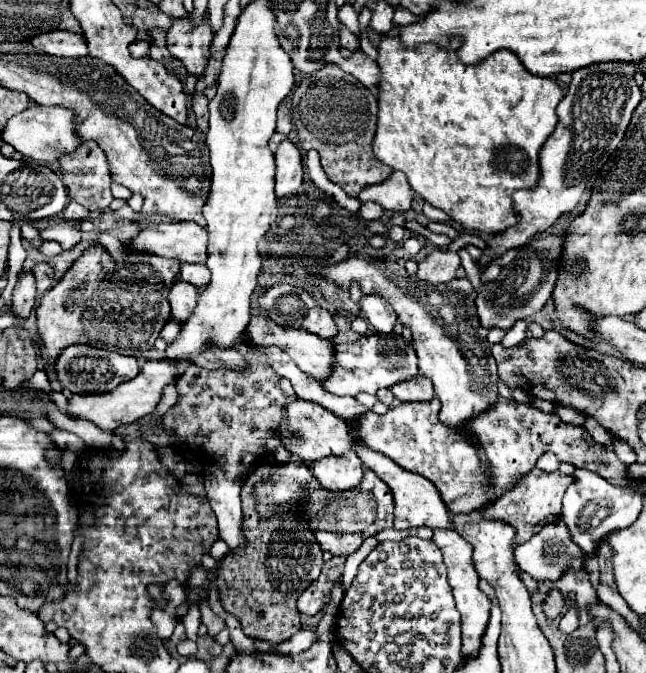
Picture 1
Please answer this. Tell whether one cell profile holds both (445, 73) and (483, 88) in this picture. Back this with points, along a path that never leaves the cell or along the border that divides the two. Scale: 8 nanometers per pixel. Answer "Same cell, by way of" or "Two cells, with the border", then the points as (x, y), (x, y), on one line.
Same cell, by way of (464, 97)

